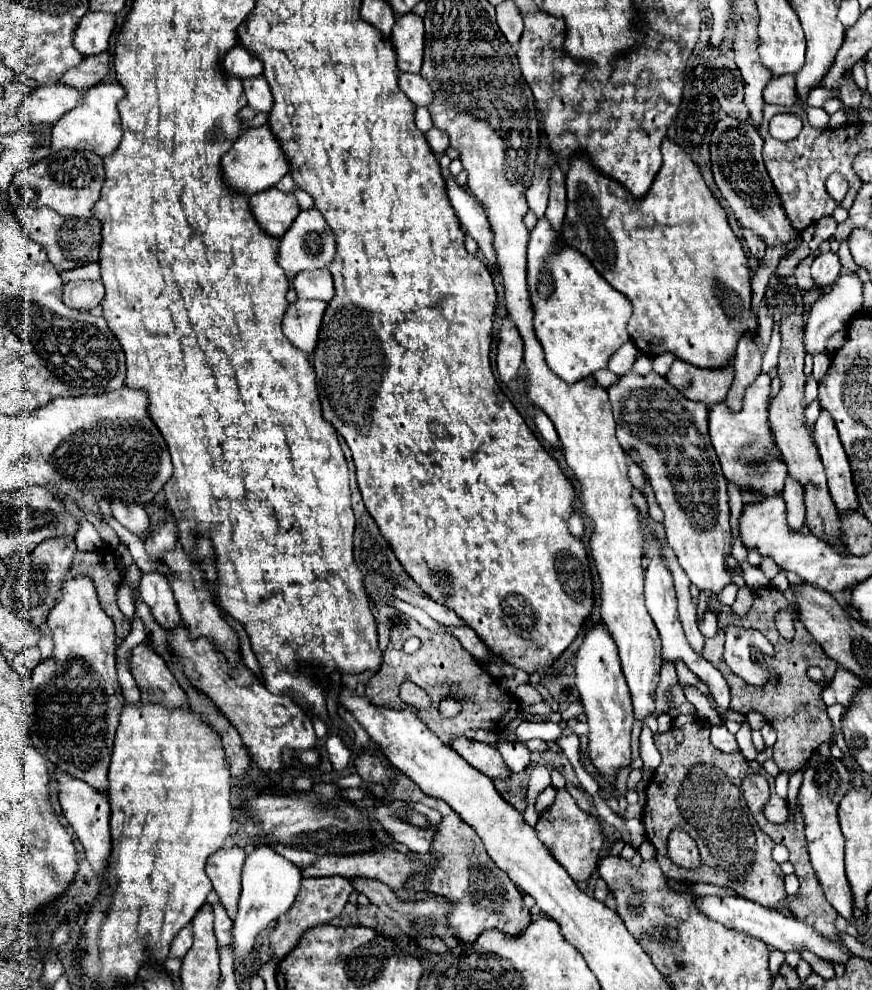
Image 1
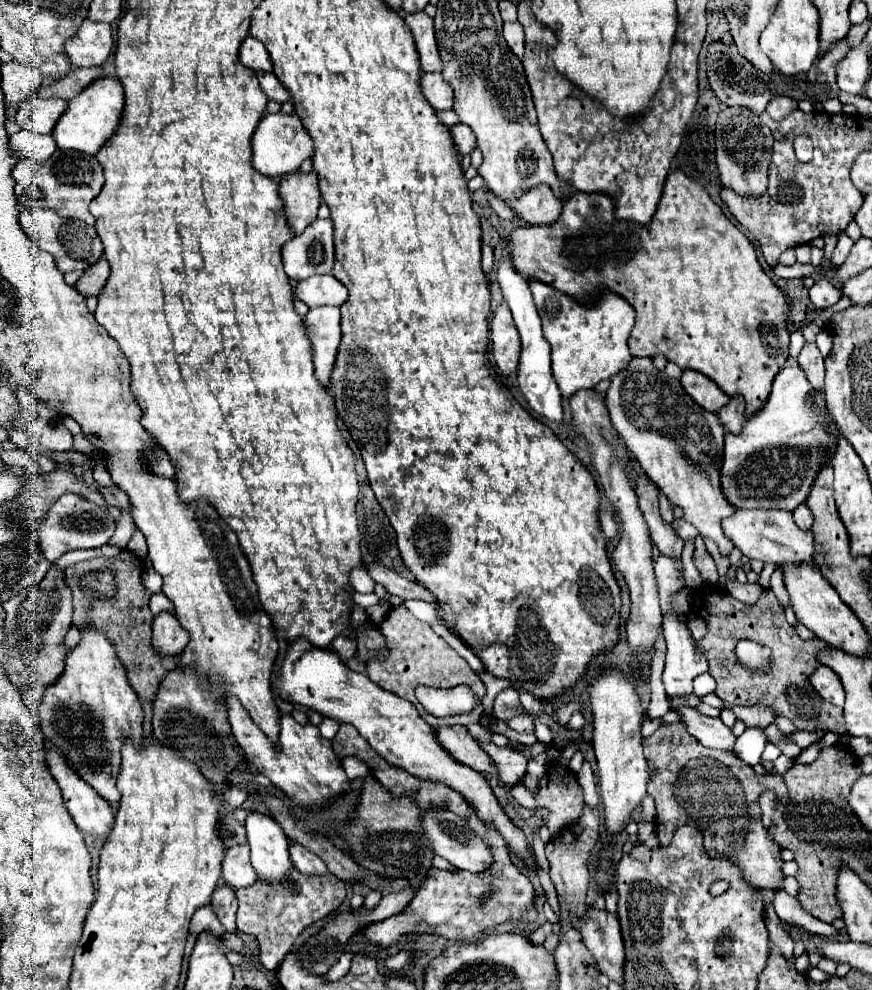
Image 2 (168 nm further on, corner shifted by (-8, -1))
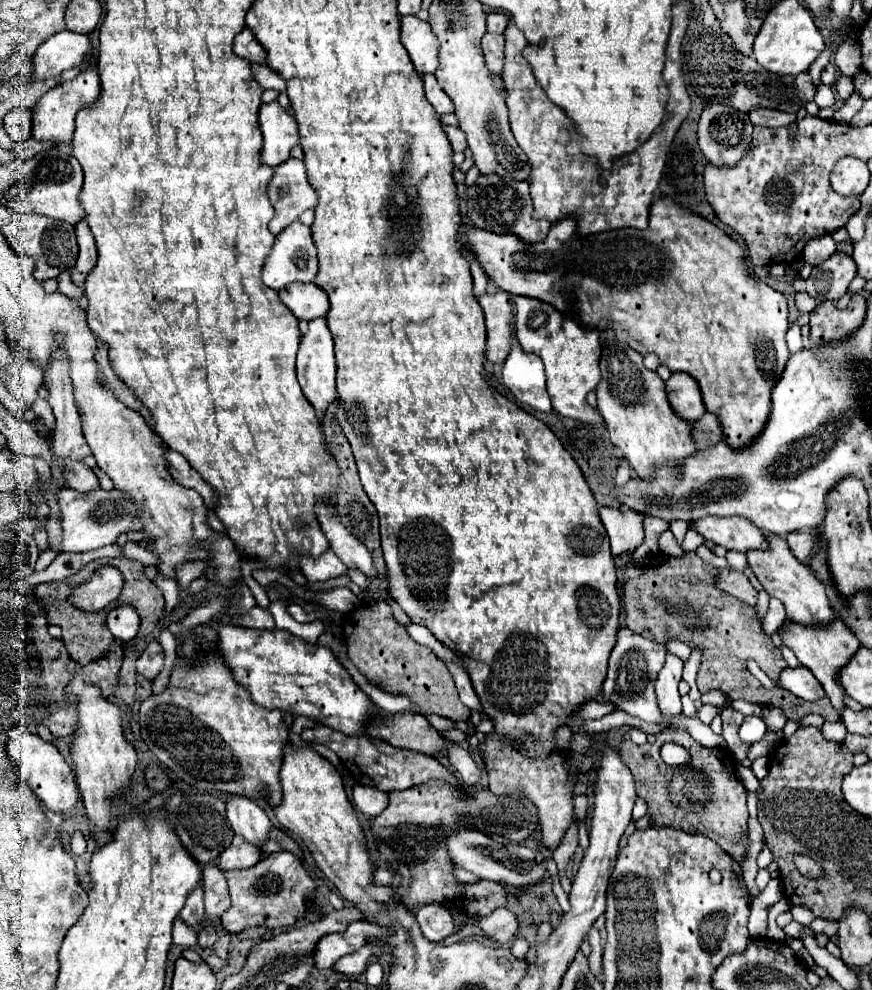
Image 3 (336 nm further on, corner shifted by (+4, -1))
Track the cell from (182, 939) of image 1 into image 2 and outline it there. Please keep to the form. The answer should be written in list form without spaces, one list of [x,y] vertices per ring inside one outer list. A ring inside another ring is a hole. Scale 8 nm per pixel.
[[[202,906],[200,910],[194,912],[192,916],[192,922],[190,922],[190,934],[192,936],[198,936],[200,932],[204,930],[212,930],[212,932],[222,932],[224,934],[224,928],[220,926],[212,906]]]

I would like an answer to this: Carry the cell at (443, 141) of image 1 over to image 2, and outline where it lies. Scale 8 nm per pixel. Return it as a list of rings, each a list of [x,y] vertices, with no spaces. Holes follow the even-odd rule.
[[[456,124],[450,128],[450,134],[452,134],[452,140],[454,140],[454,146],[456,146],[456,152],[460,156],[466,156],[470,154],[474,148],[476,148],[476,138],[472,134],[472,130],[466,126],[466,124]]]

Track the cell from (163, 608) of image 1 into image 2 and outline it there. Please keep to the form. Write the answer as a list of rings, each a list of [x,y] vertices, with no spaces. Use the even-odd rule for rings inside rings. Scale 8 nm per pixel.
[[[160,612],[154,618],[152,630],[154,630],[152,644],[162,654],[168,654],[168,656],[178,654],[188,644],[188,632],[182,628],[182,624],[172,612]]]

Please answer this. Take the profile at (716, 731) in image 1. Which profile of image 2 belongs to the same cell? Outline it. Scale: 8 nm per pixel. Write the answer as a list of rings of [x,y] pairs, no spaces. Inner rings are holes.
[[[680,706],[680,708],[674,708],[674,710],[680,712],[682,722],[688,726],[692,736],[698,738],[704,746],[720,748],[720,750],[732,750],[736,736],[732,734],[732,730],[720,718],[702,716],[694,708],[688,708],[688,706]]]

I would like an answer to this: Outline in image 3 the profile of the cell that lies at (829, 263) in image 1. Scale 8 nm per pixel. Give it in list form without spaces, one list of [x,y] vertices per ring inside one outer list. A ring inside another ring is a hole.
[[[806,292],[796,294],[796,308],[798,308],[800,312],[808,312],[808,314],[810,314],[816,306],[818,306],[818,302],[816,302],[814,298],[810,298]]]

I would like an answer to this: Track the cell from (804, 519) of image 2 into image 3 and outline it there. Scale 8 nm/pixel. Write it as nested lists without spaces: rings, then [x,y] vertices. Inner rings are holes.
[[[792,532],[786,536],[786,542],[792,550],[792,554],[804,562],[810,554],[812,554],[812,548],[814,548],[814,536],[812,534],[806,534],[806,532]]]

